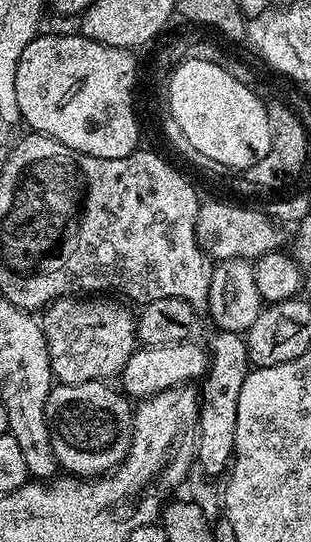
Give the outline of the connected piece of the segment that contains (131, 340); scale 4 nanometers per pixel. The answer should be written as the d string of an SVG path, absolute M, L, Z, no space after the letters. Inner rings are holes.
M72 295L60 297L46 306L41 324L51 360L51 372L56 382L72 385L111 379L107 377L114 373L116 376L117 373L115 357L122 358L135 352L136 314L130 313L126 304L118 300L106 301L107 299L103 295Z

